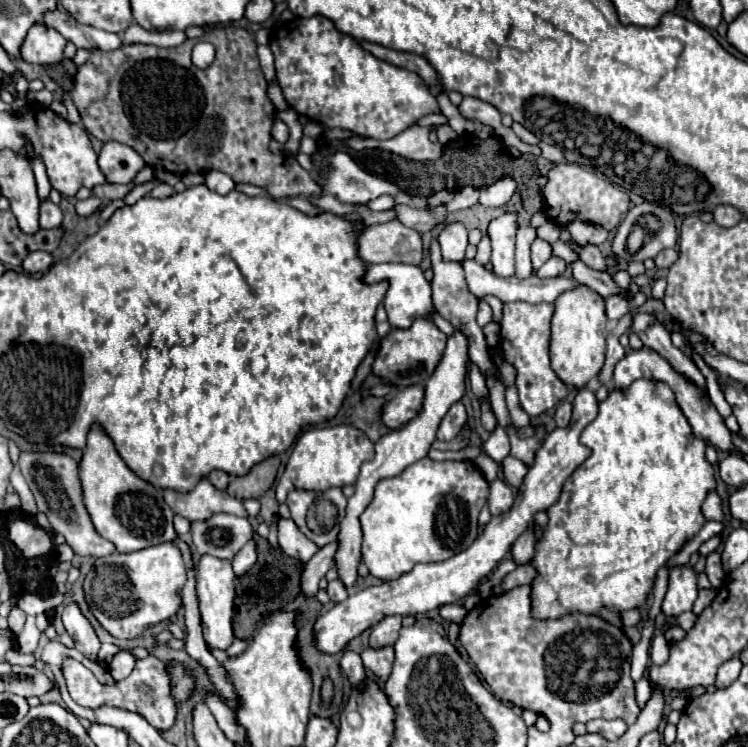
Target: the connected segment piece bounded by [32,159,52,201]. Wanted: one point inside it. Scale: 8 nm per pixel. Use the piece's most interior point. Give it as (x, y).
(42, 181)

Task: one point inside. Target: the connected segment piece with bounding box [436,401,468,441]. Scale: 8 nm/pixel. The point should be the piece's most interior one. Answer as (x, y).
(453, 420)

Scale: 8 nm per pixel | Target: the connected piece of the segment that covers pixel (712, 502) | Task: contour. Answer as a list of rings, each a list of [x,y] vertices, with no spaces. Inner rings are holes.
[[[712,491],[704,505],[702,505],[702,515],[706,521],[722,521],[724,513],[722,513],[722,503],[720,503],[720,497],[716,495],[716,491]]]

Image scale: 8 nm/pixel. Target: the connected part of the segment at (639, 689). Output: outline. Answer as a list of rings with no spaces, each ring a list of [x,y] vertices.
[[[642,678],[635,683],[635,695],[639,708],[644,708],[651,696],[651,683],[648,679]]]

